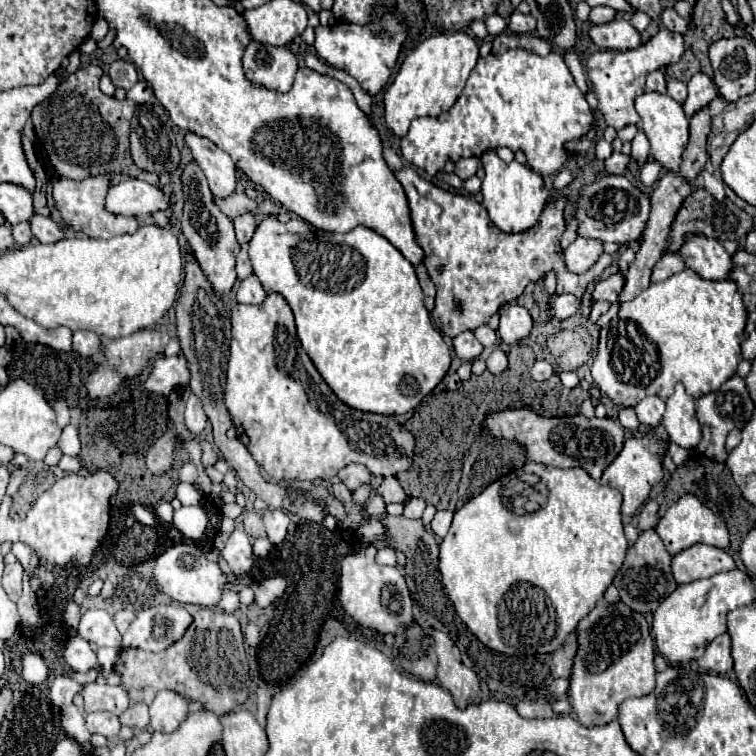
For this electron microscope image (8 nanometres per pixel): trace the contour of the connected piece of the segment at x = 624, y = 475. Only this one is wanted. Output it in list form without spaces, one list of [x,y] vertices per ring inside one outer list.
[[[653,434],[649,436],[635,436],[635,438],[627,438],[623,444],[621,454],[611,462],[611,466],[603,472],[601,476],[601,484],[603,486],[611,486],[615,490],[619,490],[623,494],[623,506],[621,506],[621,514],[625,518],[631,518],[647,500],[651,486],[655,486],[657,482],[663,480],[663,466],[661,466],[661,456],[667,448],[667,442],[657,442]]]

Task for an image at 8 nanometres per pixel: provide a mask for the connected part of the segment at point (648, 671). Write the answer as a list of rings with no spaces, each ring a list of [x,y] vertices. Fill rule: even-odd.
[[[599,602],[577,628],[579,650],[573,664],[569,698],[579,724],[603,726],[619,716],[619,706],[627,698],[647,696],[655,688],[655,644],[643,614],[629,610],[623,602],[609,606]]]

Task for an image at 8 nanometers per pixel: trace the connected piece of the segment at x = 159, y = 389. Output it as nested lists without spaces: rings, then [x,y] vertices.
[[[183,356],[157,358],[153,362],[153,370],[145,380],[145,388],[153,394],[169,396],[177,388],[185,388],[189,384],[189,366]]]

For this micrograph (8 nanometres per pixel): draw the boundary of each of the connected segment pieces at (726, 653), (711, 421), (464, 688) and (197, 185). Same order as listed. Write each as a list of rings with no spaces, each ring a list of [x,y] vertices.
[[[721,634],[717,636],[705,650],[705,654],[699,658],[701,670],[715,672],[715,674],[727,674],[733,670],[733,658],[731,658],[731,636]]]
[[[741,376],[729,378],[719,390],[697,398],[697,400],[695,400],[695,410],[697,410],[697,418],[699,418],[701,426],[703,426],[703,428],[701,428],[701,430],[703,430],[703,440],[699,442],[697,450],[699,450],[701,454],[705,454],[707,458],[713,458],[713,460],[717,460],[717,462],[727,462],[729,452],[727,452],[727,448],[725,448],[725,438],[727,438],[729,430],[733,430],[733,428],[743,428],[743,426],[749,422],[749,418],[751,418],[751,414],[753,414],[753,410],[755,410],[753,400],[751,400],[751,396],[749,396],[749,392],[747,392],[745,380],[743,380]]]
[[[431,628],[427,632],[435,640],[435,650],[439,658],[437,684],[451,692],[457,708],[467,708],[469,704],[473,704],[473,700],[479,694],[477,674],[469,670],[467,666],[463,666],[459,648],[447,634],[431,630]]]
[[[191,160],[181,174],[181,186],[183,186],[183,216],[181,216],[181,232],[187,238],[189,246],[193,248],[193,256],[199,262],[201,270],[205,272],[205,276],[209,278],[211,286],[219,292],[219,294],[227,294],[235,280],[235,256],[239,252],[239,242],[235,238],[235,230],[233,230],[233,222],[219,210],[219,206],[213,200],[213,194],[209,190],[207,178],[203,174],[203,170],[199,168],[199,164],[195,160]]]

